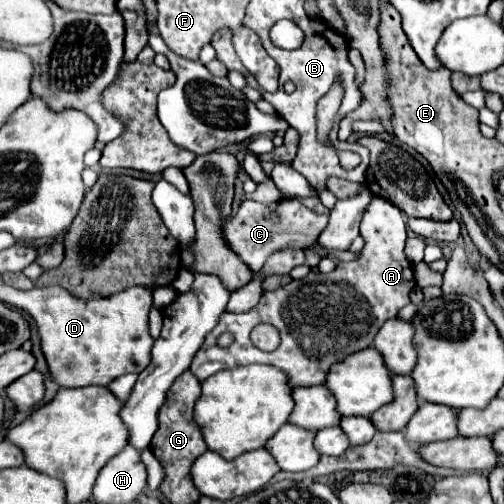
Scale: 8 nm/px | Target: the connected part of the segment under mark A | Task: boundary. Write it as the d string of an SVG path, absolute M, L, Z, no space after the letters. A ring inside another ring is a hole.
M374 197L364 211L360 235L364 239L364 247L356 261L338 263L332 273L308 273L304 279L294 279L282 289L264 291L260 303L246 313L222 313L218 325L208 333L202 349L196 353L190 371L200 381L206 381L222 369L264 363L282 369L294 387L322 385L328 369L336 361L370 347L384 321L396 317L398 311L410 303L410 291L416 281L412 263L404 255L408 235L400 209L382 197ZM258 323L272 323L278 327L282 343L276 351L264 353L250 343L250 331ZM226 331L234 335L234 343L218 347L216 341Z

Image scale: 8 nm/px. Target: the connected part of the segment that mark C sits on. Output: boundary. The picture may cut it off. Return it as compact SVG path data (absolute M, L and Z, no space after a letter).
M244 201L238 213L224 221L222 233L226 245L254 271L258 273L266 259L286 247L304 249L310 245L328 225L326 215L318 215L304 207L300 201L278 201L276 205L262 205L256 201Z

